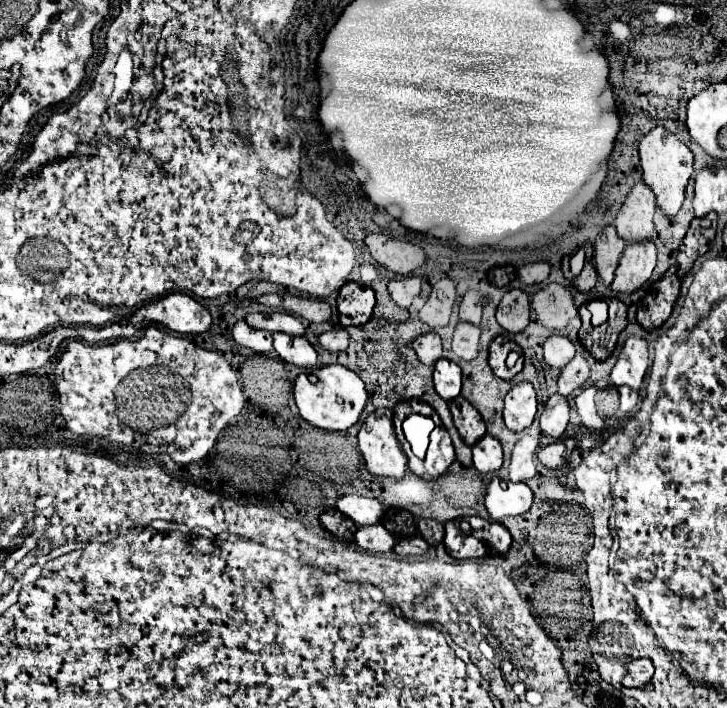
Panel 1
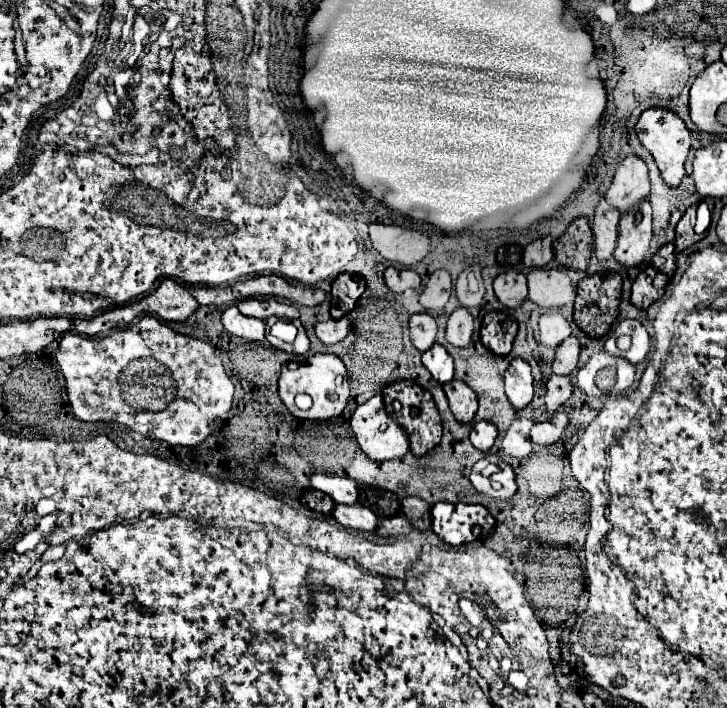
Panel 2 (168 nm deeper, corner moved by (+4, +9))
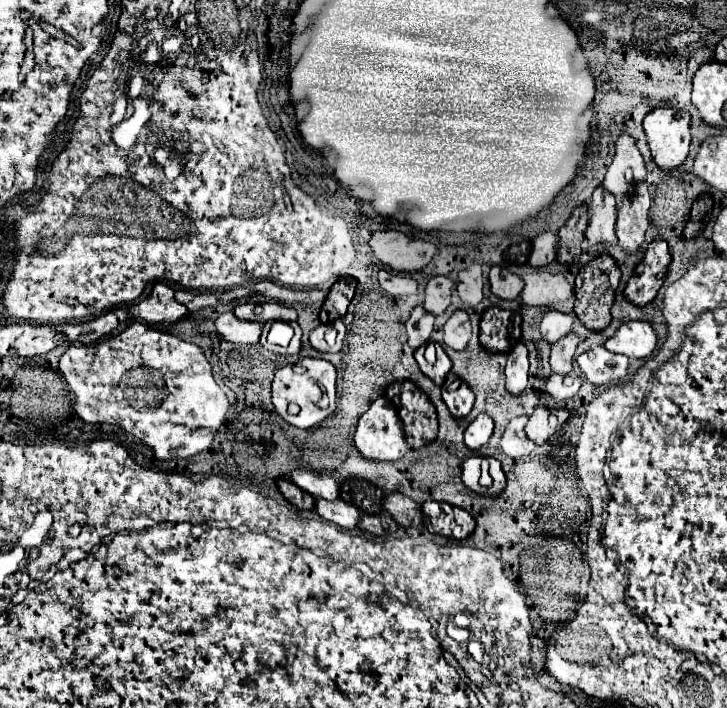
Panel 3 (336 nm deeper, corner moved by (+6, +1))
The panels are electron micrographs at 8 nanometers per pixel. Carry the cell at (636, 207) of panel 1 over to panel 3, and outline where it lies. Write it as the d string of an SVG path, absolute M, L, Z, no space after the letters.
M623 134L615 144L615 156L605 174L603 188L613 196L627 196L633 194L635 186L643 180L647 180L643 156L639 154L635 140Z

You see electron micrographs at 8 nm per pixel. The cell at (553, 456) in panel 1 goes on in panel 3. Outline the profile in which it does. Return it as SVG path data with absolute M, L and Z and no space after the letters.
M539 406L529 418L525 432L536 445L542 446L565 424L568 418L569 411L565 408L547 410Z

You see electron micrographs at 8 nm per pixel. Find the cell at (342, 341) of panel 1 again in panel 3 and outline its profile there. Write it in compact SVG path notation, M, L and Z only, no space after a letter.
M335 320L331 324L317 326L311 332L309 342L319 352L339 352L343 338L345 338L345 324L343 320Z

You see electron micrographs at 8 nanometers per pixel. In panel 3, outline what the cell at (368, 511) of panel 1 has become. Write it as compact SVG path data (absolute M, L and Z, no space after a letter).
M295 470L291 474L293 482L313 498L325 498L325 500L341 500L341 488L335 478L323 476L323 474L313 474L313 472L303 472Z

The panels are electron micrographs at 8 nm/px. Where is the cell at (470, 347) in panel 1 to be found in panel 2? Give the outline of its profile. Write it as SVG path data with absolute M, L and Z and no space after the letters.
M457 308L447 320L447 342L465 348L473 334L473 318L467 308Z

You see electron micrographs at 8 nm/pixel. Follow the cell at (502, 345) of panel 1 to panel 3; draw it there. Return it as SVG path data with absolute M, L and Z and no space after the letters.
M493 306L483 312L479 326L481 326L479 342L481 346L487 346L487 350L507 354L507 350L511 350L511 346L515 346L515 342L521 340L519 312L501 310Z

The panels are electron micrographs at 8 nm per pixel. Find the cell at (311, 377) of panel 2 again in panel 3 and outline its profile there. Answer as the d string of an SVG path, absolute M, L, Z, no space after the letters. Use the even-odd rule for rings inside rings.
M285 366L275 372L273 378L273 406L277 414L297 428L311 428L323 422L335 412L335 400L329 400L327 408L321 408L321 386L307 372L299 374L293 366ZM299 406L295 414L291 408Z

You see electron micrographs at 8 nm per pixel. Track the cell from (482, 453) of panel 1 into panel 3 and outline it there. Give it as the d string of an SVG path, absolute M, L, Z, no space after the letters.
M479 414L465 430L465 444L469 450L479 450L489 442L493 434L493 420L487 414Z

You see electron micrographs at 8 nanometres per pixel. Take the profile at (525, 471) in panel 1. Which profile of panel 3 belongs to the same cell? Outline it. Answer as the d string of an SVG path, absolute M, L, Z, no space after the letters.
M519 416L507 424L507 428L501 436L501 450L511 458L521 458L521 456L531 454L531 450L535 446L523 432L525 424L527 424L527 416Z

